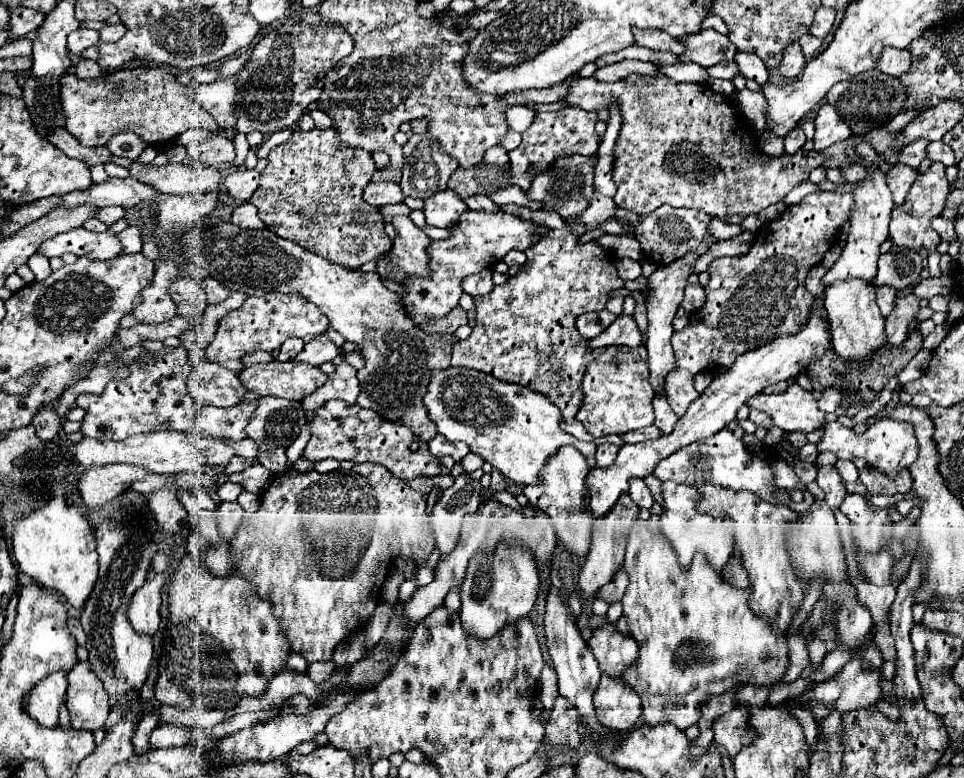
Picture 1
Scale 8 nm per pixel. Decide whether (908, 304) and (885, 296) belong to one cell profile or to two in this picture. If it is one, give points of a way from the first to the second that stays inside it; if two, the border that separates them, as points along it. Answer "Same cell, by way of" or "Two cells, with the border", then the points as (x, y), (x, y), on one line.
Two cells, with the border (885, 317), (886, 315), (888, 315), (888, 313), (892, 312), (892, 307), (894, 307), (895, 305), (896, 295), (898, 295), (899, 292)

